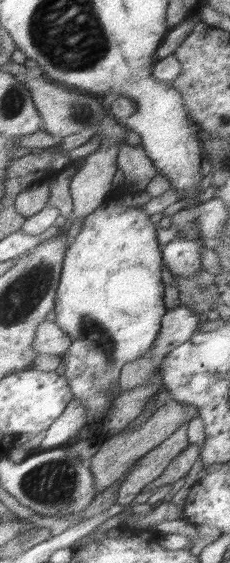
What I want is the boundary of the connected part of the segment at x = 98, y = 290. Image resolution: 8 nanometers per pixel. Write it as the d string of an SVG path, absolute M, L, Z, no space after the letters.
M117 190L115 196L105 202L99 210L89 214L83 222L83 230L77 236L75 244L65 258L65 272L59 286L55 322L73 338L73 346L67 354L61 356L65 362L65 374L69 386L87 412L89 424L97 424L109 416L109 410L115 406L115 398L111 388L121 386L121 376L125 366L137 360L151 358L153 346L163 330L165 316L169 308L165 306L165 282L163 282L163 264L165 254L163 246L157 240L159 224L153 224L151 218L139 208L121 206L121 198L127 190Z

